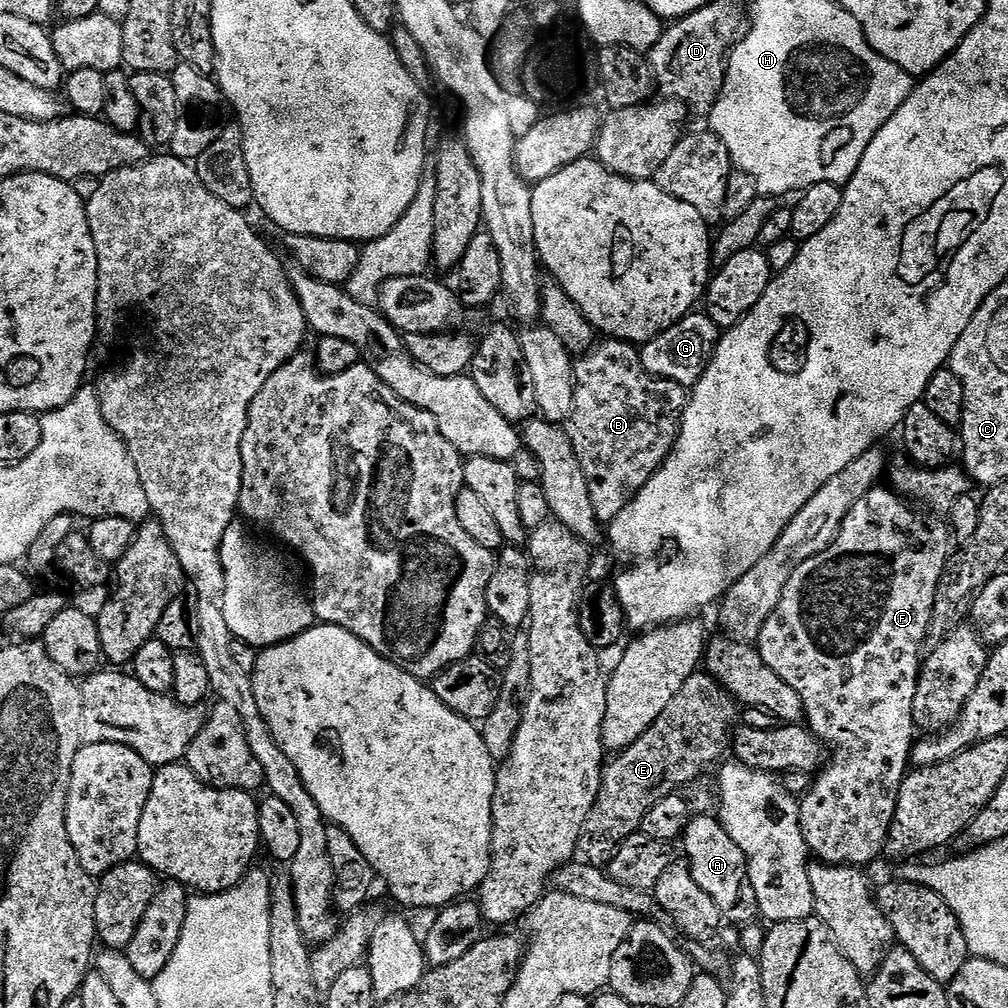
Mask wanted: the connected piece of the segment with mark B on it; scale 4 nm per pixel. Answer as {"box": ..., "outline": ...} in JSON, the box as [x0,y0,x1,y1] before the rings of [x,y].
{"box":[566,339,689,526],"outline":[[[601,339],[575,361],[574,371],[574,406],[566,421],[566,431],[578,458],[578,466],[582,468],[586,490],[590,492],[590,506],[594,508],[601,525],[607,526],[614,518],[618,518],[618,514],[622,514],[622,510],[626,510],[638,490],[650,482],[652,475],[671,454],[680,432],[680,417],[684,415],[689,393],[678,382],[651,376],[644,369],[640,348],[629,344],[627,340]]]}

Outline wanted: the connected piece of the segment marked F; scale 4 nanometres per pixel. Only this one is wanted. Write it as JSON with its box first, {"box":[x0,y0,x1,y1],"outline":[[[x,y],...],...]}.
{"box":[758,486,946,869],"outline":[[[877,486],[866,494],[866,498],[861,498],[854,505],[854,510],[846,514],[836,540],[820,554],[814,554],[814,558],[802,562],[802,566],[798,566],[798,570],[790,574],[790,582],[786,582],[786,590],[782,590],[782,602],[778,602],[774,614],[766,618],[766,626],[762,626],[762,634],[758,641],[762,662],[766,662],[766,666],[770,666],[770,670],[774,670],[774,674],[778,674],[778,678],[782,678],[786,686],[790,686],[790,690],[797,692],[798,698],[802,700],[807,727],[831,755],[832,752],[836,755],[836,761],[829,768],[821,767],[815,773],[808,791],[800,800],[800,825],[804,831],[804,841],[808,844],[809,853],[817,861],[841,868],[863,869],[864,864],[874,863],[879,858],[880,852],[882,856],[885,851],[894,810],[898,806],[900,787],[910,771],[912,746],[918,736],[918,729],[914,722],[914,694],[922,663],[920,647],[923,649],[928,639],[928,627],[932,624],[934,610],[934,594],[940,585],[946,563],[945,557],[943,555],[940,557],[940,548],[936,545],[927,522],[912,509],[915,507],[905,497],[885,488]]]}

